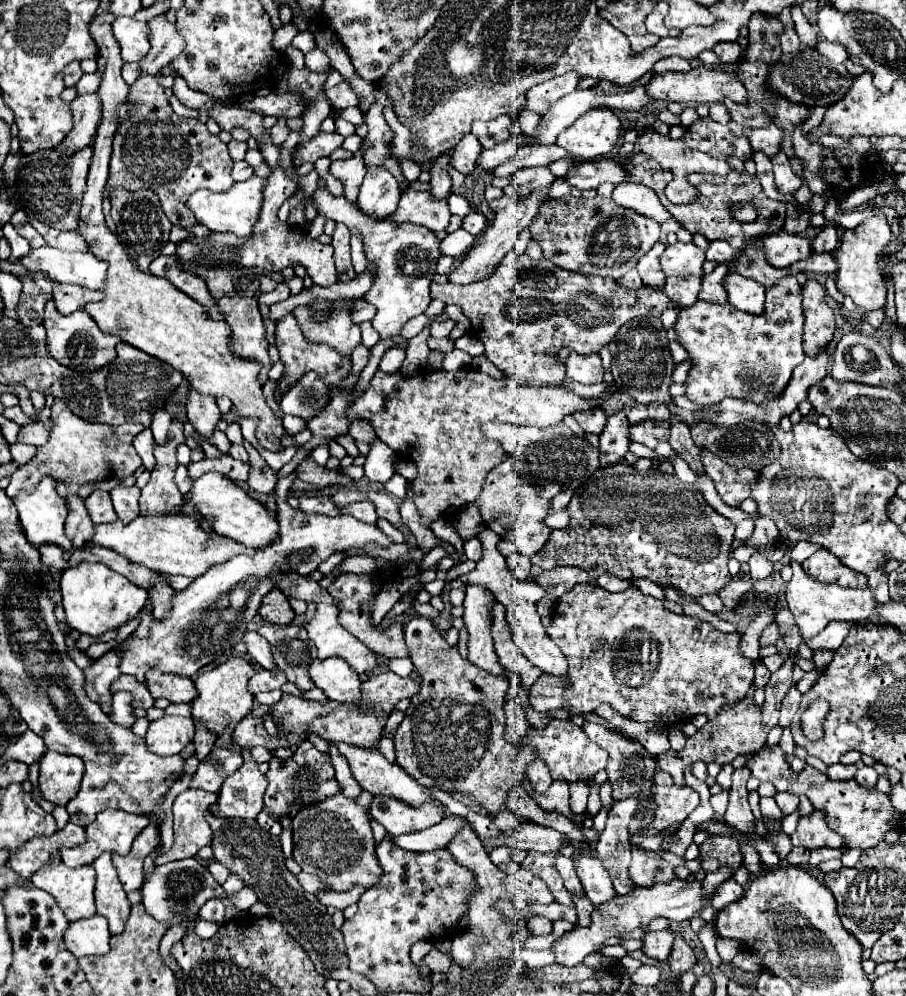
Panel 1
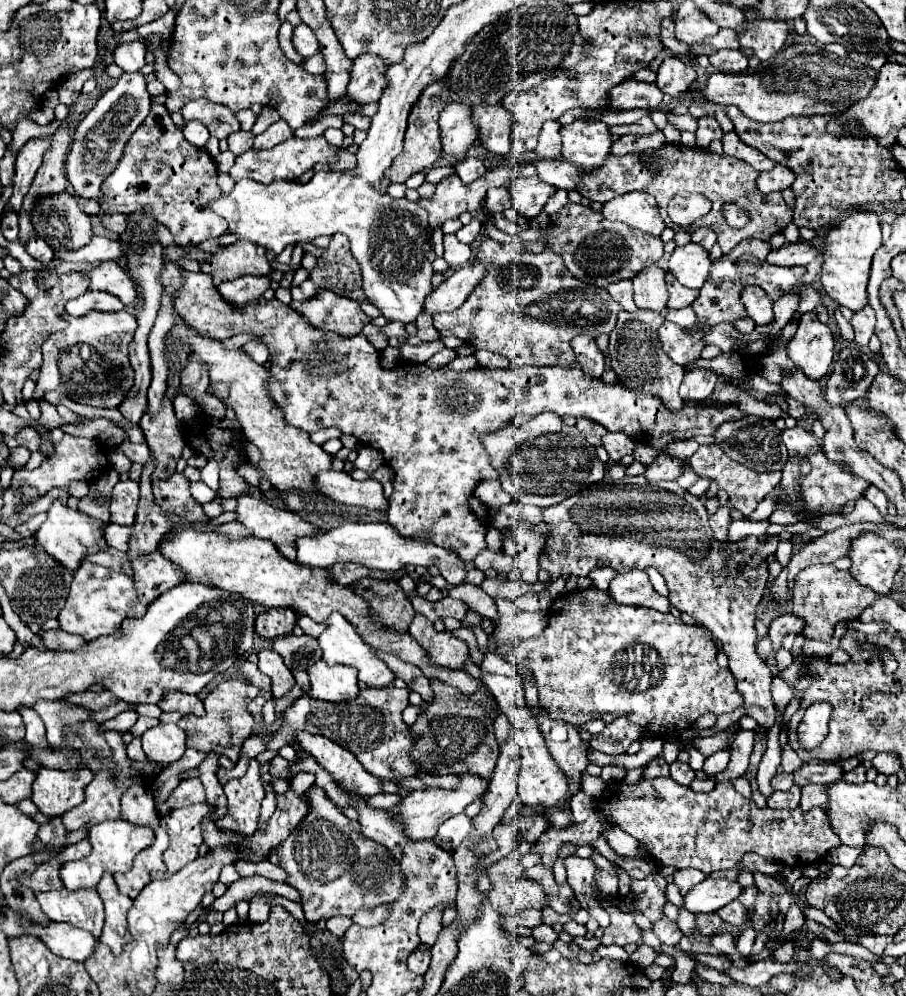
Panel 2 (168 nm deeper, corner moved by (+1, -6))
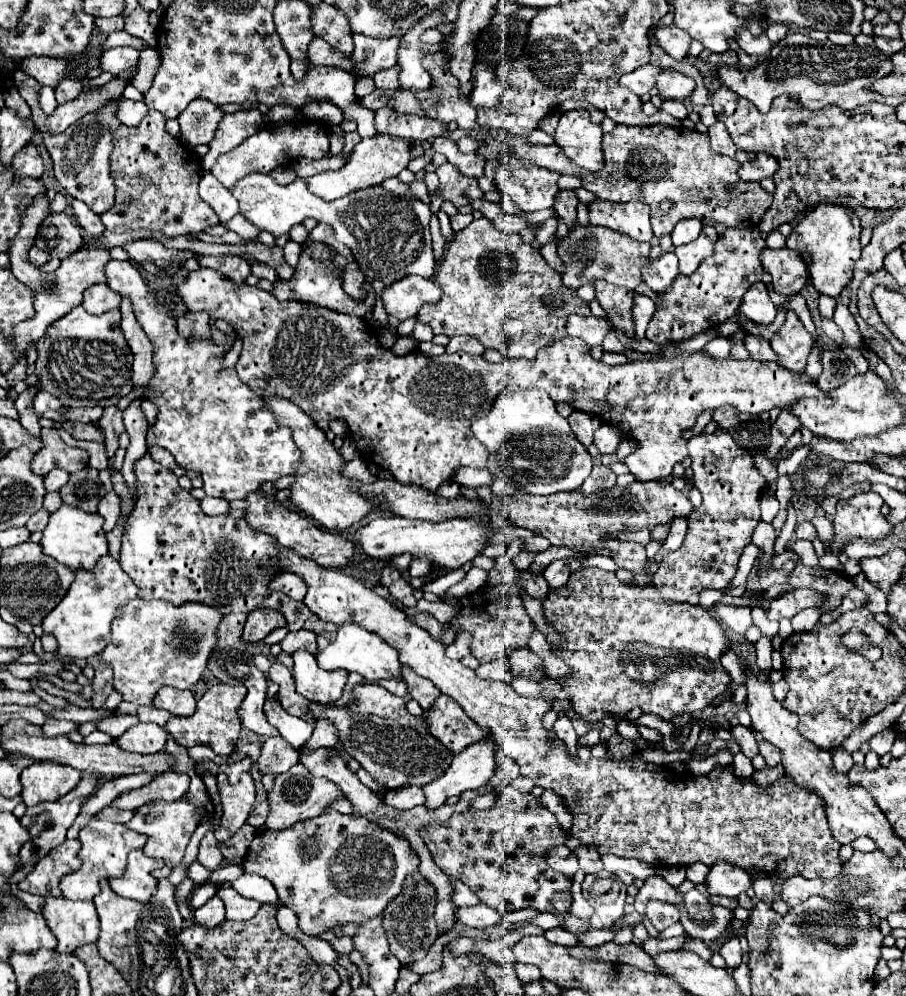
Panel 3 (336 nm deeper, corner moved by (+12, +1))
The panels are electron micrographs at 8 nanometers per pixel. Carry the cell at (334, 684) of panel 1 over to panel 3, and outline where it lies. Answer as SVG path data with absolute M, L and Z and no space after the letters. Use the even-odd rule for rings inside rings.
M297 650L293 654L293 662L295 686L303 698L319 704L331 704L343 696L343 688L347 682L345 670L321 670L315 656L307 650Z

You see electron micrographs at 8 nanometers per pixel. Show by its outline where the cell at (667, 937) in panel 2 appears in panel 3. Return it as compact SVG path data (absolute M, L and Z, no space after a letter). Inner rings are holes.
M649 902L645 916L651 920L657 932L663 932L665 928L679 922L679 912L667 902Z

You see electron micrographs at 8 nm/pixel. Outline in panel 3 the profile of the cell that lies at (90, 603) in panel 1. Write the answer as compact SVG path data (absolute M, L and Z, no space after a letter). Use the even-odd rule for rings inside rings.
M103 556L97 560L93 572L83 572L83 568L75 570L75 580L69 586L69 592L63 600L43 618L43 630L57 638L59 656L73 658L89 658L99 654L111 640L111 620L121 612L121 608L137 598L137 586L113 556Z

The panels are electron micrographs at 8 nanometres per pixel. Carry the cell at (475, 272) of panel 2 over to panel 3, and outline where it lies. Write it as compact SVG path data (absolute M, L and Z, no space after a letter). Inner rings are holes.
M407 276L397 284L385 288L381 292L381 298L387 314L405 322L417 316L423 304L437 302L441 298L441 288L437 288L433 280L425 280L421 276Z

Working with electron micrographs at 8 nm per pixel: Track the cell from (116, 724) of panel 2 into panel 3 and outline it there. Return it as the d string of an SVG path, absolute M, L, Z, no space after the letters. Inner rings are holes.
M47 720L43 724L43 734L45 736L57 736L57 734L69 734L69 732L75 732L79 730L79 724L77 722L69 722L69 720Z

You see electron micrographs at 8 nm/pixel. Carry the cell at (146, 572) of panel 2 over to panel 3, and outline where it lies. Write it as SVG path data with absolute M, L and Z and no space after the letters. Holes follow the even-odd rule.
M149 454L135 464L135 476L137 504L125 522L119 564L137 584L141 598L163 598L171 604L213 604L223 616L231 612L251 612L255 608L273 608L283 612L289 630L307 628L325 634L327 640L335 638L337 626L313 616L303 602L291 600L283 592L267 596L267 584L273 580L273 574L265 572L261 564L279 554L281 546L277 540L269 534L253 532L245 520L203 514L199 500L183 490L177 476L151 460Z

